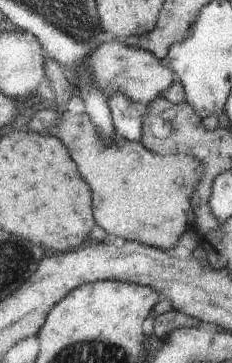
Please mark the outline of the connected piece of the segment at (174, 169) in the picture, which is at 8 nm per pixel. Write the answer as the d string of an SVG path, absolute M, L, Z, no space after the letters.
M67 110L58 114L61 116L61 124L46 133L60 138L74 158L83 180L91 187L93 214L97 225L106 234L121 237L126 242L135 241L170 251L179 244L184 234L196 230L197 217L192 200L205 172L203 163L198 158L185 153L160 155L148 149L141 141L131 142L123 137L114 143L104 143L88 114L72 114Z

